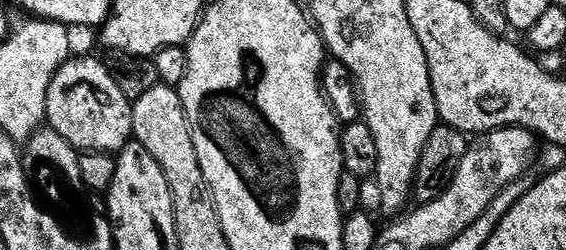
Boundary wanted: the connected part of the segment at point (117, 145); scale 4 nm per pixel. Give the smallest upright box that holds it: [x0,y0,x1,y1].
[46,56,133,153]

